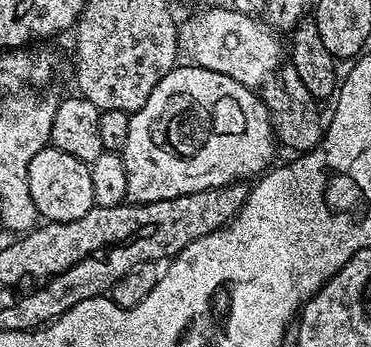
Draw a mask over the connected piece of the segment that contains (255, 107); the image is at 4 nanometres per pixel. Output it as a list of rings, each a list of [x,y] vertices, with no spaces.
[[[192,63],[178,64],[159,79],[147,103],[130,116],[127,143],[120,152],[127,167],[127,198],[148,207],[156,201],[164,203],[195,191],[245,183],[248,177],[260,178],[274,164],[273,145],[275,132],[269,108],[254,90],[243,83],[235,83],[235,79],[227,75],[219,75],[219,71],[207,71]]]

